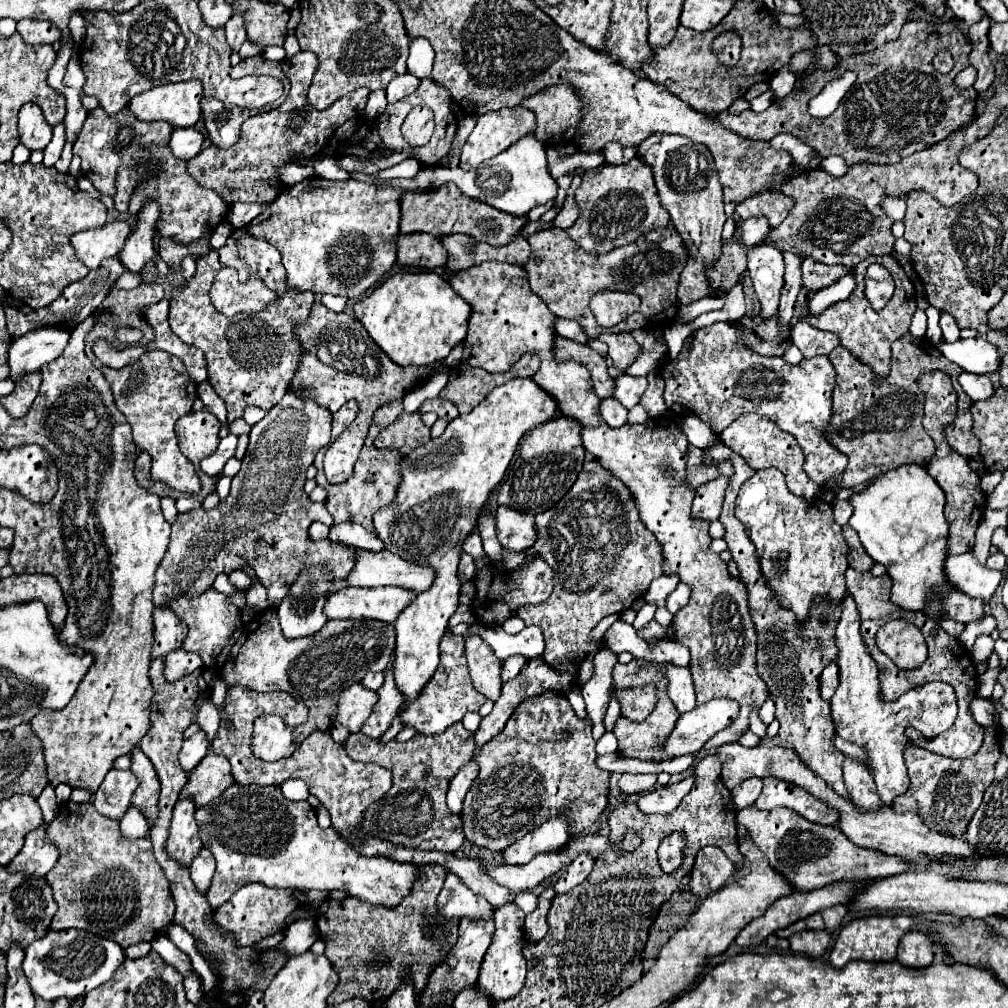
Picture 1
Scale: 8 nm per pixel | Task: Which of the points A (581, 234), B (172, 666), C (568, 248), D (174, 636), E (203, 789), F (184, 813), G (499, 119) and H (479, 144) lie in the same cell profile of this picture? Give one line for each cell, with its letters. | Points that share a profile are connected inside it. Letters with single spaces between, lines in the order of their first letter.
A
B
C
D
E
F
G H

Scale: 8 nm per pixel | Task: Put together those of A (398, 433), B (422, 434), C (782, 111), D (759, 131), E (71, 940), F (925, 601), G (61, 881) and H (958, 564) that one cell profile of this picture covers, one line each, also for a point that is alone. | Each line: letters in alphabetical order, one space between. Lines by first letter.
A B
C D
E
F
G
H

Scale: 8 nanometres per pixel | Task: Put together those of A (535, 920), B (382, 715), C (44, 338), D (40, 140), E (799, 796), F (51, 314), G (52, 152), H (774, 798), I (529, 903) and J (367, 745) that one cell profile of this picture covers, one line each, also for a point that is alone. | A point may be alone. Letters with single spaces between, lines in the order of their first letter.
A
B
C
D
E H
F
G
I
J

